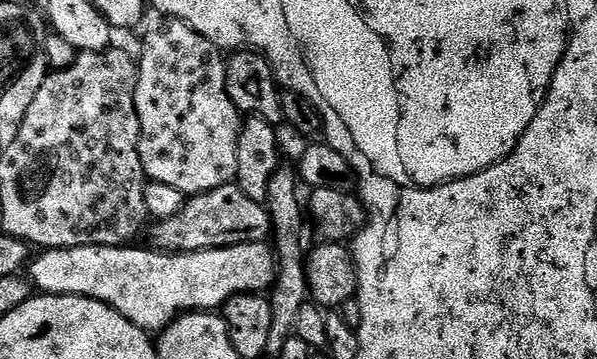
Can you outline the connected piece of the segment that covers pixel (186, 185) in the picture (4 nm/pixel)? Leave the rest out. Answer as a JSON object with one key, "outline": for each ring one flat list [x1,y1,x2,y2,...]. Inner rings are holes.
{"outline":[[166,19,146,35,142,56,137,56,136,113,140,117,140,161,147,180,172,185,184,197,208,193,212,189,233,184,237,180,236,149,244,116,228,97,226,59,208,37,196,33,179,19]]}

